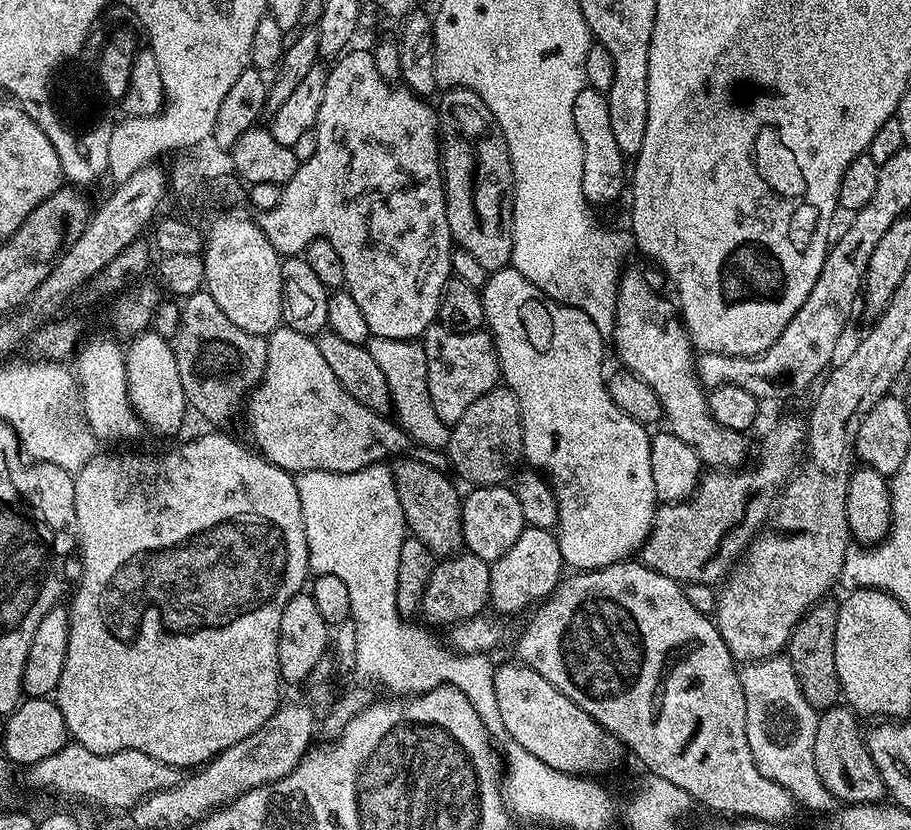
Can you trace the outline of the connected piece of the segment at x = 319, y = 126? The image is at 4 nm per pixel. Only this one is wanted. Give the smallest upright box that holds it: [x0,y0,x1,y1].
[258,52,454,340]

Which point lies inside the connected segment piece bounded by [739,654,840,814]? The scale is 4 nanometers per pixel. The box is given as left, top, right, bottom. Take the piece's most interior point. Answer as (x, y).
(780, 723)

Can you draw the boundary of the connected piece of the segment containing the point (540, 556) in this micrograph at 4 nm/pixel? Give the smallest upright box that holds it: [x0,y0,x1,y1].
[489,526,566,614]

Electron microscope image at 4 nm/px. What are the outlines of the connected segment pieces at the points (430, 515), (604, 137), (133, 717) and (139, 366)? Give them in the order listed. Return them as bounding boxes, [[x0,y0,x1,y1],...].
[[391,458,464,558],[574,86,626,204],[54,434,309,770],[124,332,186,436]]

